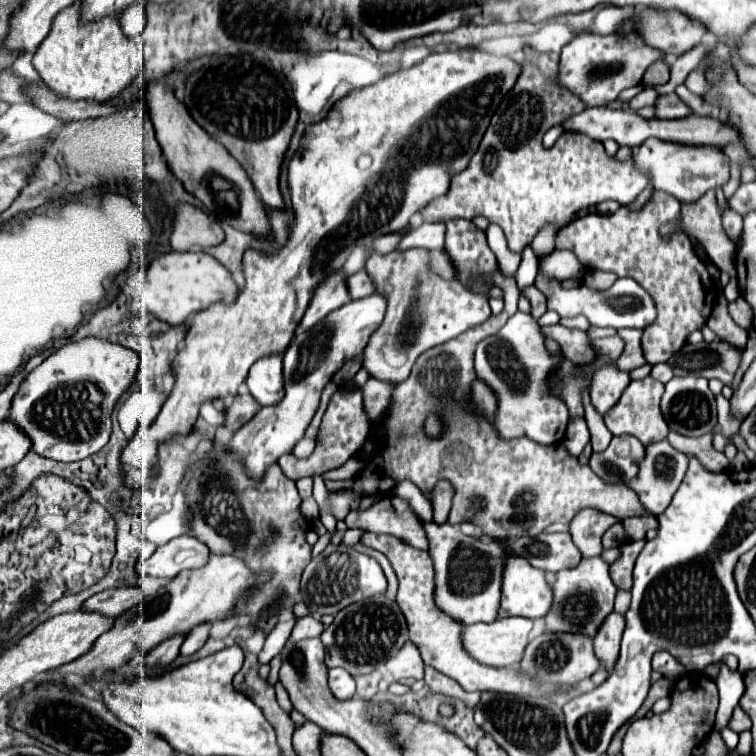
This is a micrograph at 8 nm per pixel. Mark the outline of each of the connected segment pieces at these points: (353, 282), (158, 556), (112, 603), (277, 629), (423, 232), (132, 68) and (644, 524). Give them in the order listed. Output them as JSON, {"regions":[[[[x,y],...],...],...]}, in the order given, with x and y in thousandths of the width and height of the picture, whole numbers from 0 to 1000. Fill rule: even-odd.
{"regions":[[[[485,361],[462,364],[459,366],[459,382],[462,382],[464,396],[478,396],[478,393],[485,393],[485,390],[491,390],[496,385],[493,372],[488,372]]],[[[239,708],[213,721],[197,739],[181,745],[184,761],[229,766],[242,753],[261,753],[274,745],[276,725],[253,708]]],[[[165,776],[155,782],[144,779],[115,792],[107,806],[120,811],[134,811],[139,816],[152,816],[155,811],[163,811],[165,806],[173,806],[176,800],[184,800],[187,795],[189,795],[189,784],[184,776]]],[[[385,819],[385,821],[380,821],[380,824],[366,824],[358,835],[356,835],[356,840],[353,840],[353,845],[351,845],[351,853],[348,853],[348,861],[343,864],[343,877],[348,880],[348,877],[356,877],[366,864],[372,864],[372,858],[377,856],[377,851],[380,851],[380,843],[382,843],[382,837],[385,837],[385,832],[388,832],[388,824],[390,824],[390,819]]],[[[560,295],[549,303],[538,303],[538,308],[530,311],[530,319],[525,329],[583,329],[589,316],[589,298],[586,295]]],[[[94,7],[73,22],[65,46],[46,67],[44,86],[60,115],[73,120],[78,128],[139,136],[176,110],[181,102],[179,78],[181,62],[160,44],[155,22],[139,22],[134,28],[107,33],[104,9]]],[[[837,684],[837,687],[827,687],[827,705],[832,716],[848,716],[853,713],[856,700],[869,700],[869,687],[866,684]]]]}

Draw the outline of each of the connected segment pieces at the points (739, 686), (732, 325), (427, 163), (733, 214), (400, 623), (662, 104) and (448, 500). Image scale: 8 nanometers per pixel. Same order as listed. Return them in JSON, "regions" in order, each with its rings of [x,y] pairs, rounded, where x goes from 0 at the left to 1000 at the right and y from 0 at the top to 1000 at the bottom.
{"regions":[[[[954,880],[954,890],[948,893],[946,905],[954,922],[946,948],[946,964],[956,964],[962,962],[964,948],[985,914],[983,893],[978,888],[967,888],[962,880]]],[[[954,393],[946,406],[943,414],[935,425],[935,430],[948,440],[948,446],[959,446],[959,451],[970,451],[970,456],[975,459],[985,459],[988,454],[988,438],[983,433],[978,433],[962,414],[962,398]]],[[[594,65],[570,70],[557,83],[517,97],[499,110],[464,120],[443,136],[435,149],[403,171],[393,202],[382,213],[380,242],[388,271],[388,295],[382,313],[361,335],[327,329],[321,337],[324,380],[316,382],[308,401],[287,398],[263,411],[245,446],[245,459],[229,475],[231,512],[213,538],[202,562],[171,583],[163,594],[165,636],[184,639],[184,623],[205,620],[208,589],[221,575],[245,575],[253,570],[263,536],[284,525],[313,522],[316,509],[324,504],[329,485],[356,467],[374,467],[385,454],[388,438],[396,430],[417,382],[446,356],[454,353],[462,335],[478,324],[488,324],[496,313],[533,306],[541,287],[557,279],[567,266],[591,255],[599,229],[618,221],[623,205],[631,200],[634,187],[647,168],[649,152],[663,131],[681,115],[689,99],[689,86],[676,75],[663,75],[636,65]]],[[[959,271],[959,279],[956,279],[956,298],[959,298],[959,306],[964,308],[964,313],[970,319],[975,319],[978,308],[980,308],[980,284],[975,279],[970,279],[964,271]]],[[[509,787],[501,790],[488,790],[480,795],[472,795],[456,806],[451,806],[443,816],[443,821],[430,832],[430,856],[435,856],[435,882],[454,882],[459,885],[464,893],[472,890],[485,890],[485,885],[491,885],[491,880],[496,880],[499,874],[515,872],[520,869],[533,853],[538,851],[538,821],[528,806],[528,800],[522,795],[515,795]]],[[[885,123],[885,126],[874,126],[869,131],[869,155],[872,157],[901,157],[901,155],[911,155],[917,147],[898,131],[896,123]]],[[[581,636],[570,649],[570,665],[573,665],[573,673],[575,673],[575,692],[589,692],[591,684],[594,684],[594,676],[597,676],[598,659],[601,656],[602,647],[594,636]]]]}

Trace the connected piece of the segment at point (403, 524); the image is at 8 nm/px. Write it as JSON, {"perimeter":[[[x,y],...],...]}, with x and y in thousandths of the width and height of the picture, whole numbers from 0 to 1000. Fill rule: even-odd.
{"perimeter":[[[512,655],[483,676],[462,676],[456,692],[462,700],[525,708],[546,724],[567,729],[560,689],[546,676],[546,671],[525,655]]]}

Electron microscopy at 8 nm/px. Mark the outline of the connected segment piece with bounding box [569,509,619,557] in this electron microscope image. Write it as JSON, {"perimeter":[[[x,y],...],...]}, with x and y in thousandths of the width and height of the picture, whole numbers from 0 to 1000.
{"perimeter":[[[771,673],[758,689],[755,689],[755,710],[763,718],[763,724],[771,729],[771,737],[784,737],[798,729],[795,710],[798,705],[813,694],[819,688],[795,676]]]}

